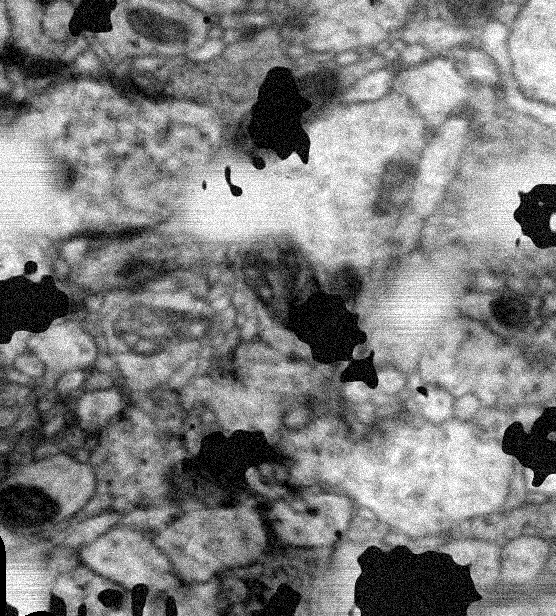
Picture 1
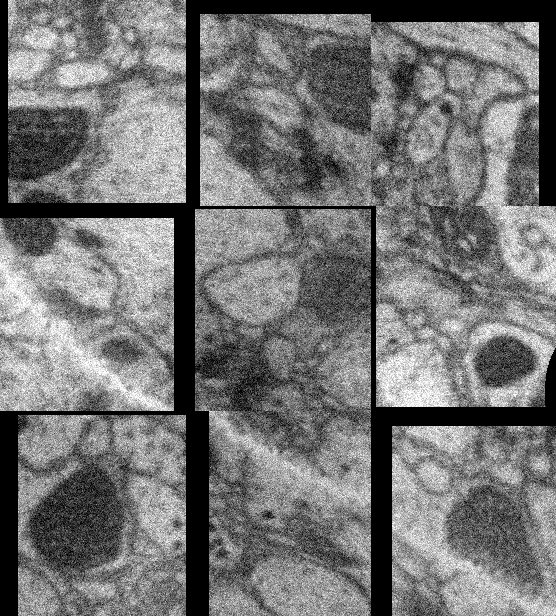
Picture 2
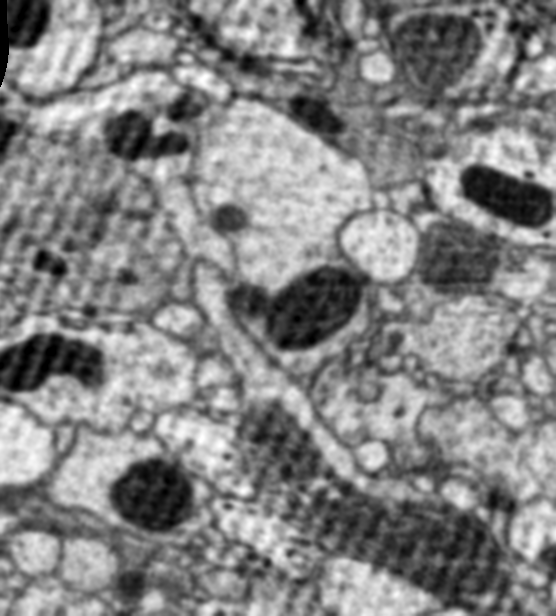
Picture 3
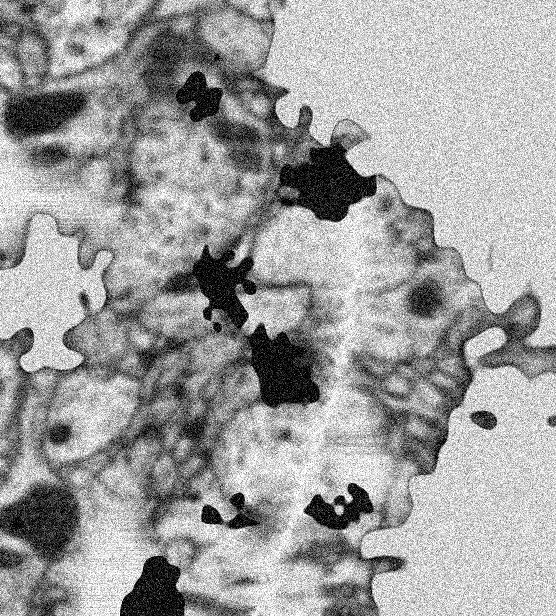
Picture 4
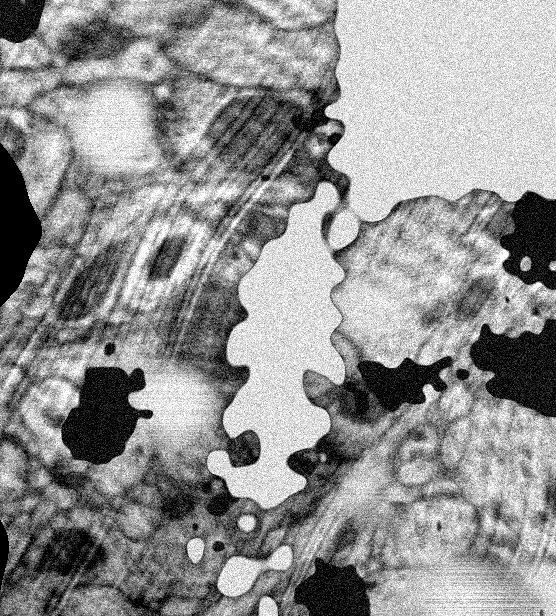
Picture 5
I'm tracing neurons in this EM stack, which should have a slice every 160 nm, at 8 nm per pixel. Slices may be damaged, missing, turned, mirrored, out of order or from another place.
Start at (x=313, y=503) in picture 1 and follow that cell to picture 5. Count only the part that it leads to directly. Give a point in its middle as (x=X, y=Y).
(x=375, y=608)

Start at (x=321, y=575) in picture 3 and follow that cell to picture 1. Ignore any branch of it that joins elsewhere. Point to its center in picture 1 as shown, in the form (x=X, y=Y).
(x=201, y=545)

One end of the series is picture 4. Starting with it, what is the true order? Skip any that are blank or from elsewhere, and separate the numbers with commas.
4, 2, 5, 3, 1

